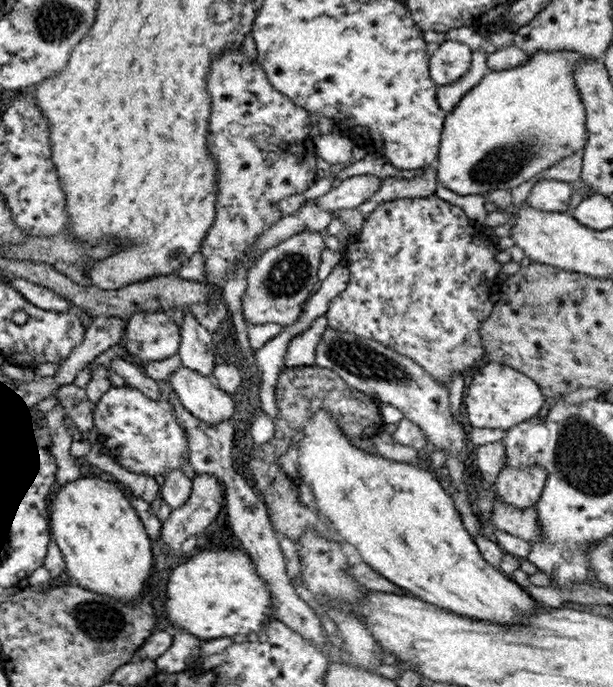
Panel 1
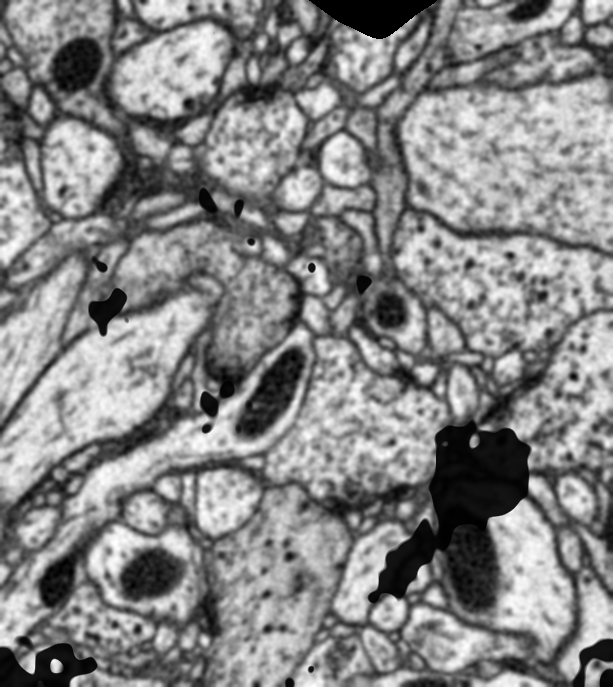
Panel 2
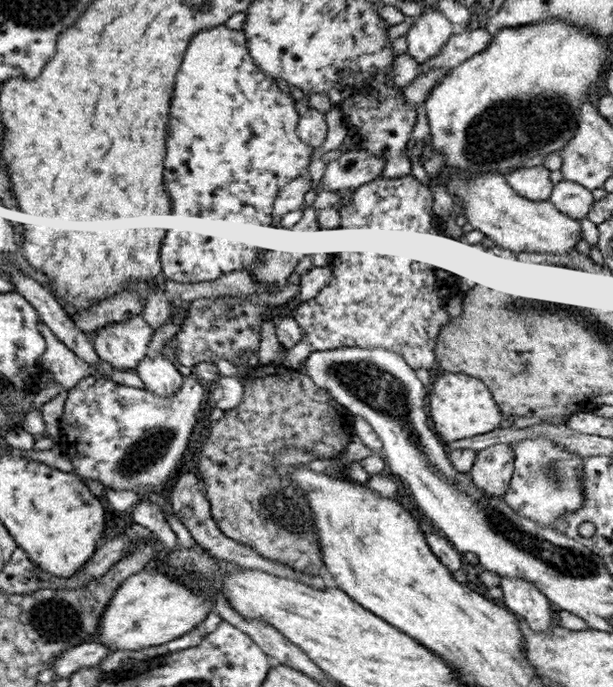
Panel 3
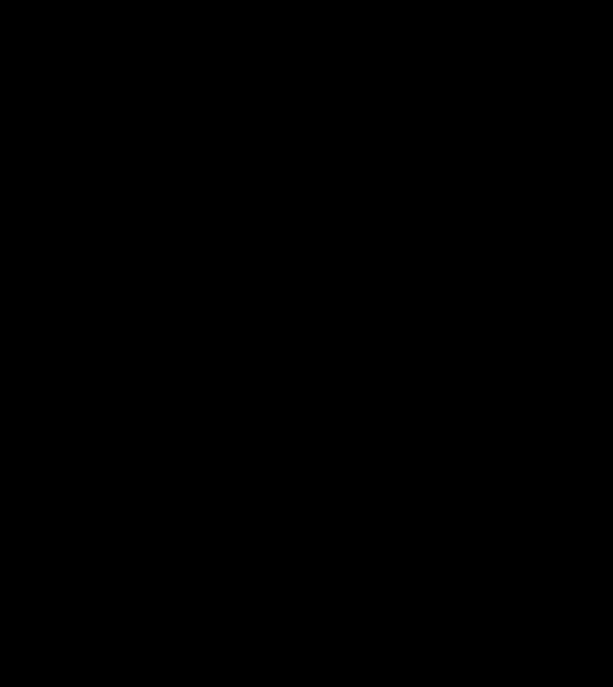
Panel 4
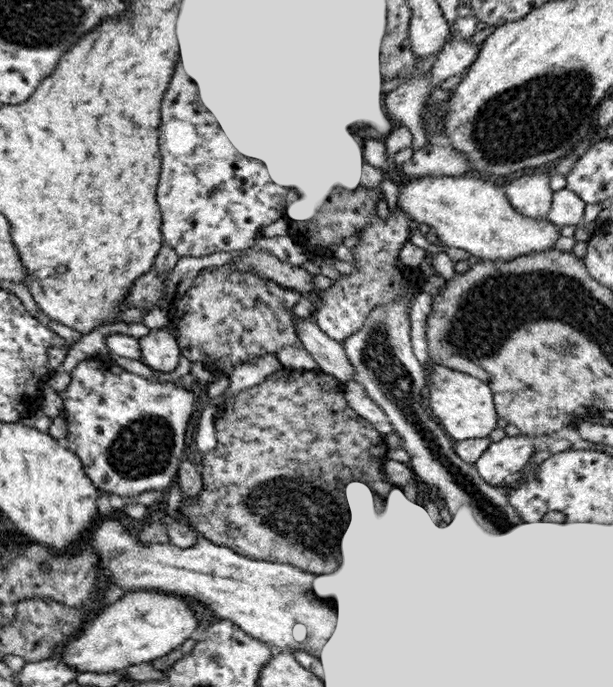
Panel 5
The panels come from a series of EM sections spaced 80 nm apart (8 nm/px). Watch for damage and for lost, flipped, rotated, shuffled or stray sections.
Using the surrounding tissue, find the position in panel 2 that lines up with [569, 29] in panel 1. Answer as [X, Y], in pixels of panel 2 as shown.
[586, 629]

